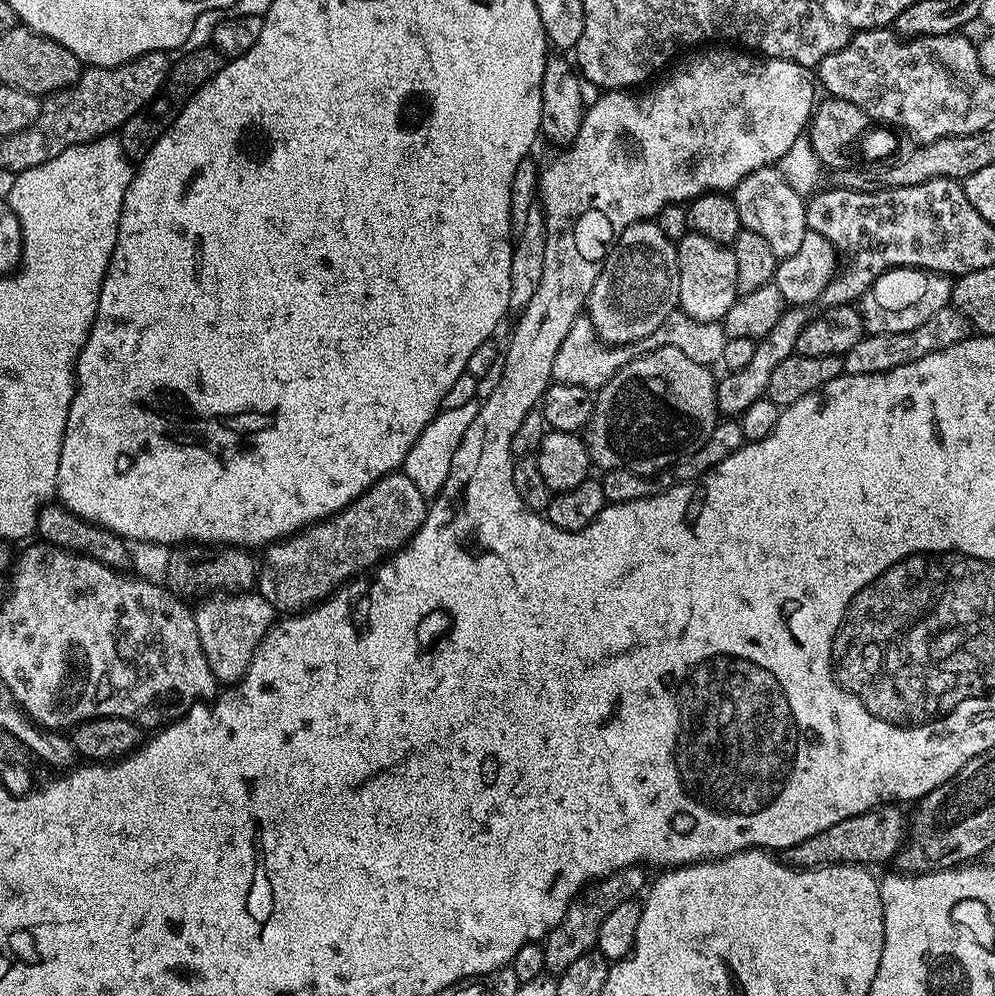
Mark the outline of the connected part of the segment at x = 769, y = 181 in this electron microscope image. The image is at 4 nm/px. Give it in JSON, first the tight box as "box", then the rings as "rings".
{"box":[731,166,809,261],"rings":[[[769,166],[754,170],[749,176],[742,178],[742,182],[738,182],[738,186],[731,193],[731,198],[738,206],[738,218],[741,225],[747,231],[761,236],[770,245],[770,250],[774,250],[777,261],[782,261],[797,253],[798,246],[802,244],[803,236],[809,230],[806,222],[806,200],[805,197],[794,194],[794,189],[790,186],[790,182],[786,182],[779,167]]]}

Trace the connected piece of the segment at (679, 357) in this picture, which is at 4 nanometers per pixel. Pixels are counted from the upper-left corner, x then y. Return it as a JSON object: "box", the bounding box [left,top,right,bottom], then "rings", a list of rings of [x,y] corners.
{"box":[582,346,721,476],"rings":[[[674,346],[645,352],[637,357],[637,360],[636,357],[629,359],[628,364],[595,393],[596,405],[582,435],[597,469],[629,468],[643,476],[652,476],[663,468],[671,469],[680,457],[694,454],[707,442],[710,434],[714,434],[721,419],[716,401],[717,377],[712,376],[713,369],[709,365],[686,358],[686,354]]]}

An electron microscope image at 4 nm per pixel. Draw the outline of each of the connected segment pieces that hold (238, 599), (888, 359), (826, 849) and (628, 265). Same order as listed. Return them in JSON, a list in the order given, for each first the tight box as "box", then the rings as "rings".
[{"box":[194,590,277,682],"rings":[[[244,590],[239,594],[212,594],[200,602],[194,608],[196,629],[202,642],[202,650],[210,662],[210,670],[220,682],[242,679],[258,646],[263,642],[264,635],[277,623],[276,609],[256,590]]]},{"box":[842,306,970,376],"rings":[[[949,306],[938,310],[938,314],[930,314],[922,326],[914,326],[909,332],[877,332],[865,335],[842,358],[844,372],[850,376],[867,372],[885,372],[894,370],[894,366],[906,366],[910,362],[918,362],[918,358],[926,358],[926,354],[944,352],[950,346],[968,339],[970,325],[959,308]]]},{"box":[783,802,910,868],"rings":[[[889,802],[879,808],[866,810],[854,818],[846,818],[830,826],[830,830],[818,830],[814,838],[806,838],[806,842],[783,849],[783,859],[793,868],[822,868],[825,864],[873,866],[884,864],[887,860],[895,861],[910,832],[909,817],[906,812],[904,816],[900,808],[903,807]]]},{"box":[586,220,679,346],"rings":[[[639,220],[626,229],[604,259],[602,270],[588,295],[586,315],[591,318],[596,335],[603,343],[636,346],[642,338],[654,334],[654,330],[658,330],[658,326],[662,326],[662,322],[666,322],[666,318],[677,311],[679,302],[676,244],[666,238],[666,234],[662,234],[652,220]]]}]

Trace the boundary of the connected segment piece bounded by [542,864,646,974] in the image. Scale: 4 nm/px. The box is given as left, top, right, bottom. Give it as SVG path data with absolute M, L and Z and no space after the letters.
M635 864L629 868L623 868L621 872L603 876L601 880L591 881L590 886L583 889L582 895L573 900L568 909L564 911L562 922L558 922L558 926L551 928L542 941L544 967L549 973L564 972L566 966L570 966L578 958L582 958L582 954L596 948L598 930L602 930L602 921L606 919L606 914L610 914L610 910L614 910L614 906L627 900L635 900L645 891L644 872L645 869L641 865Z

